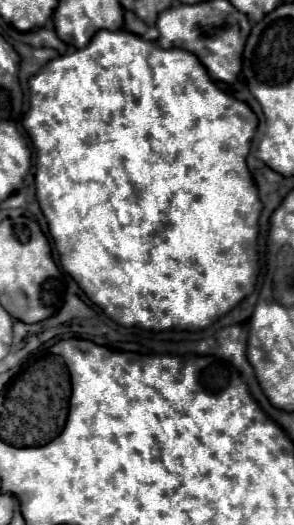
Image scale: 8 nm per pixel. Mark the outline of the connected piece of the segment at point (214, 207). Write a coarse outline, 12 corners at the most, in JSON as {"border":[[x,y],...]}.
{"border":[[99,30],[29,80],[37,202],[123,326],[253,292],[257,116]]}

